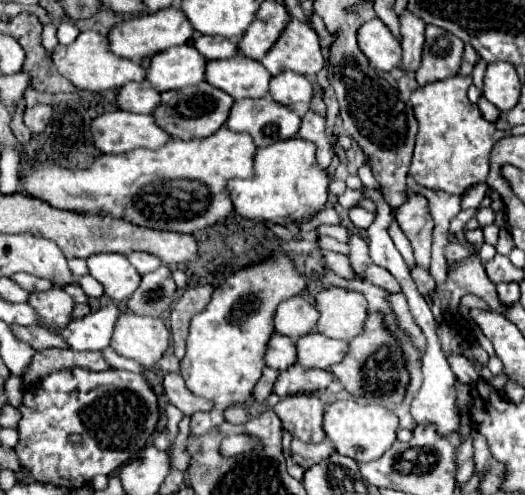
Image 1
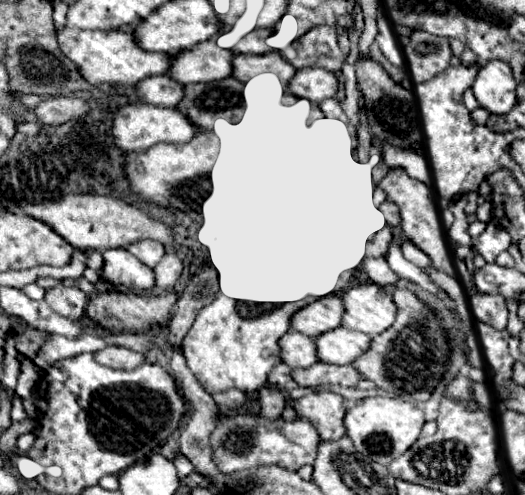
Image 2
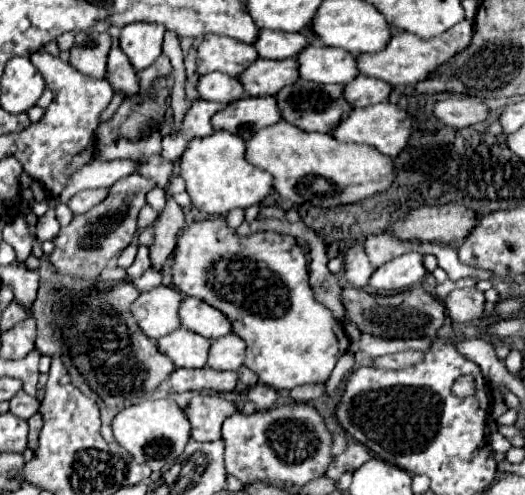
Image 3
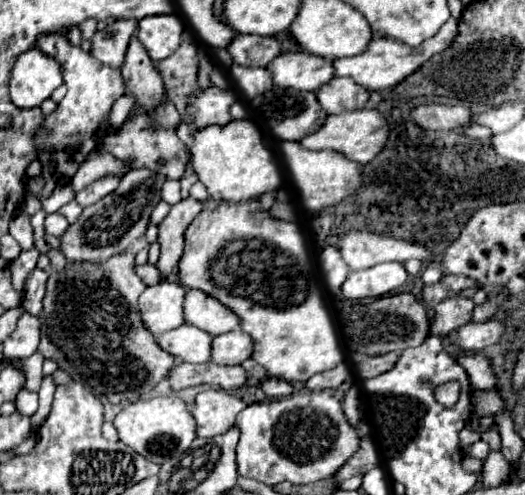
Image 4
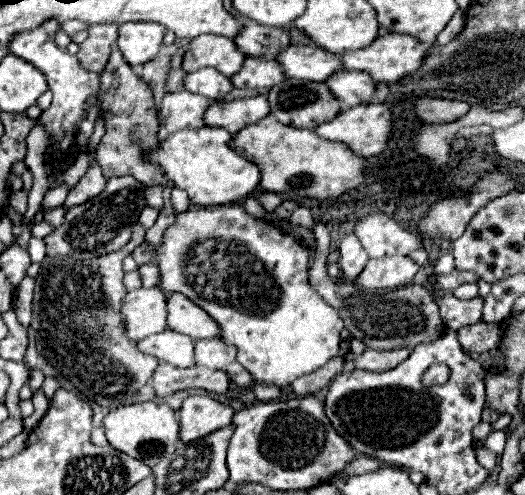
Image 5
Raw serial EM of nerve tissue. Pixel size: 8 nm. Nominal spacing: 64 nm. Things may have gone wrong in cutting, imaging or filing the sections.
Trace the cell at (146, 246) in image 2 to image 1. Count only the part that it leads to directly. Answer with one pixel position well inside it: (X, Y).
(143, 262)

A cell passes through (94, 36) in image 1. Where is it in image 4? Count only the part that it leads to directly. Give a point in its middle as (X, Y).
(384, 63)

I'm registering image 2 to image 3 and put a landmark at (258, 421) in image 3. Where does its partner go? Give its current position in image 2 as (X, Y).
(275, 418)

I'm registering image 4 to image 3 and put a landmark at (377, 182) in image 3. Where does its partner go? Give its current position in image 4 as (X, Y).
(359, 190)

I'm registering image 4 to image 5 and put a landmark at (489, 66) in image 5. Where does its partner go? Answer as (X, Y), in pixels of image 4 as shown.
(479, 70)

